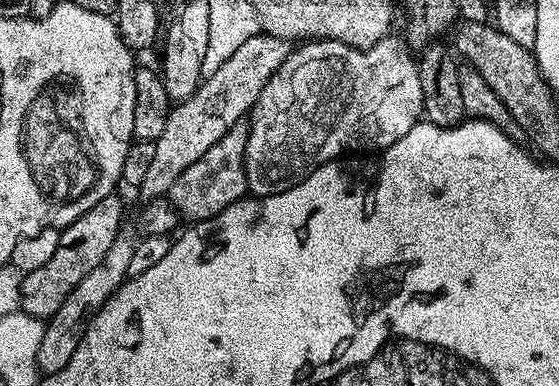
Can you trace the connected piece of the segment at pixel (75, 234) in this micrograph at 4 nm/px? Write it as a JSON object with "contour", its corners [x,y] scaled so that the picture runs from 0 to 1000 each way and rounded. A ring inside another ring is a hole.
{"contour":[[[199,503],[179,513],[179,523],[172,523],[172,534],[143,554],[136,575],[109,593],[100,658],[93,658],[93,668],[86,668],[79,689],[41,712],[36,741],[38,806],[77,834],[97,819],[100,803],[107,803],[114,772],[129,762],[129,741],[136,741],[136,731],[145,731],[150,710],[163,705],[165,689],[179,689],[179,679],[186,679],[186,658],[193,658],[200,627],[208,627],[208,606],[220,598],[220,591],[218,518],[211,503]]]}

